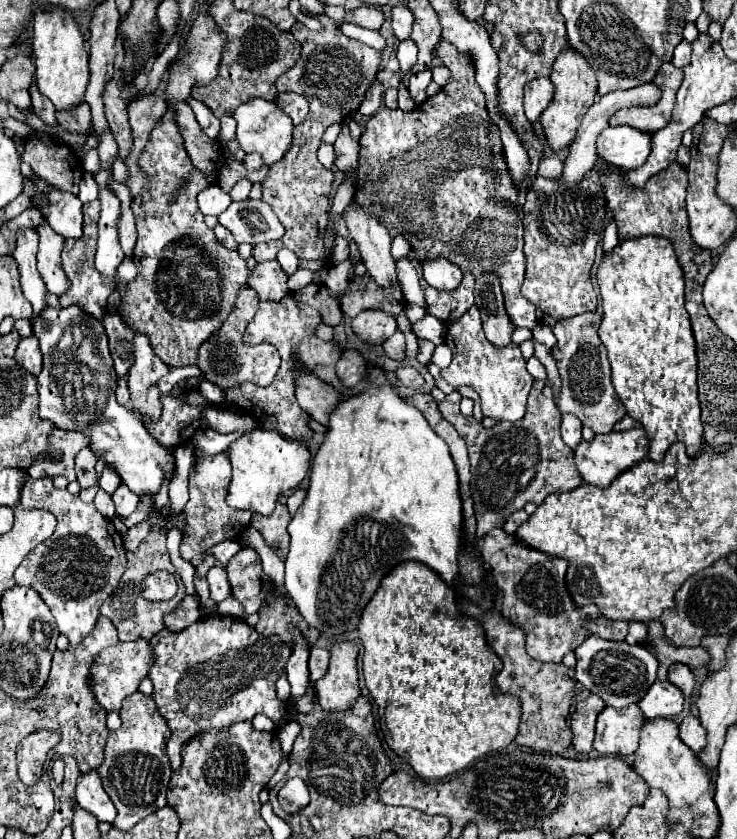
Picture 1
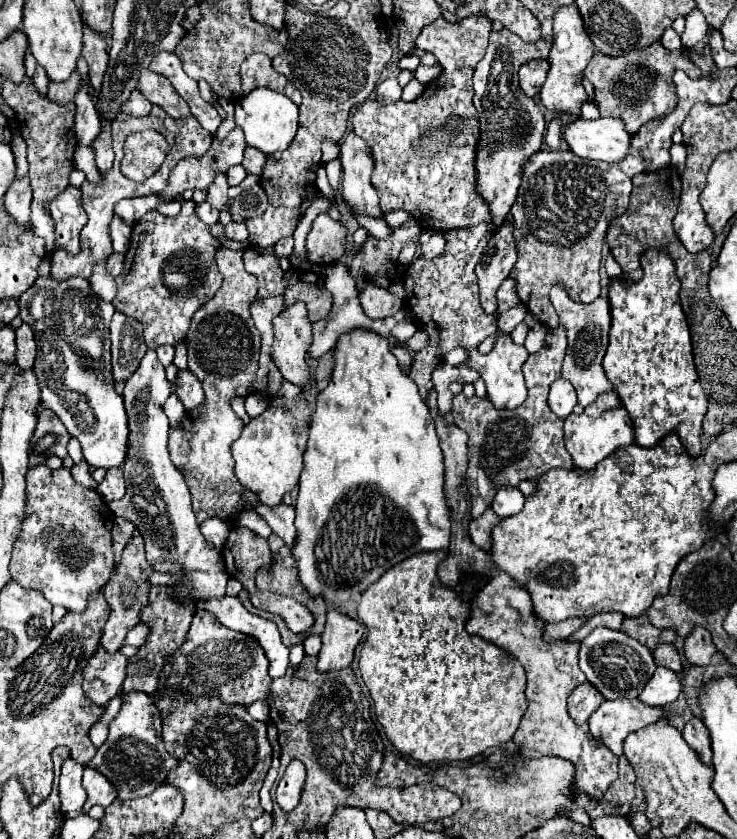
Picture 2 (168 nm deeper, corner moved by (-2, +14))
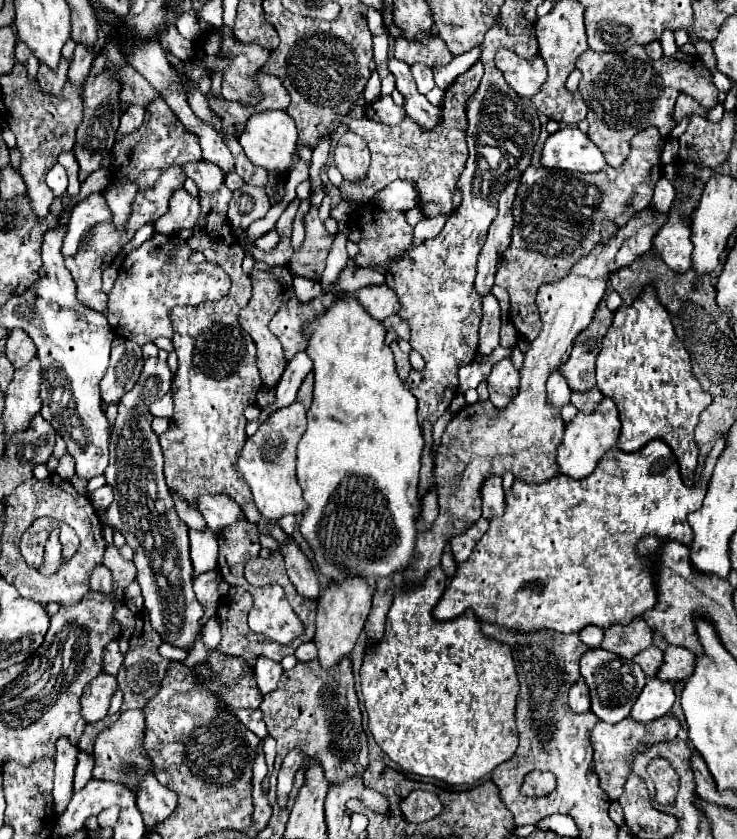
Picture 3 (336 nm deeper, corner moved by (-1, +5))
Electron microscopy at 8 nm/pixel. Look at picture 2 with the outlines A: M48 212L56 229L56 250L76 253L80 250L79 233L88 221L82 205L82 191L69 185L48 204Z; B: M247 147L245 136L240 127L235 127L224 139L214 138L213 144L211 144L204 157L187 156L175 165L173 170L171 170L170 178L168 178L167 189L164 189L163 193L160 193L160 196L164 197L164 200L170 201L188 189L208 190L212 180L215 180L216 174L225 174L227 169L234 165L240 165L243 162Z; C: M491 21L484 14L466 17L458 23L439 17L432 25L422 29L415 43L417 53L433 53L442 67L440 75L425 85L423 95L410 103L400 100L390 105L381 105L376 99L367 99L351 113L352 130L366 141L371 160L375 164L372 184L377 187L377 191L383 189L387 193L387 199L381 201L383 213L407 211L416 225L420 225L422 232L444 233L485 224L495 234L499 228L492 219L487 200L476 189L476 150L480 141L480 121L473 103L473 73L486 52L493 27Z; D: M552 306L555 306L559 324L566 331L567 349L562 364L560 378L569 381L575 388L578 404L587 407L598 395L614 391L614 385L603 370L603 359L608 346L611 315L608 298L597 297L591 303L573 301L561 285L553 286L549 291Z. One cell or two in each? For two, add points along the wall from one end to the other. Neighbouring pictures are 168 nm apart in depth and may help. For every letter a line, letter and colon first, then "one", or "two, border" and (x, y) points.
A: one
B: one
C: one
D: one

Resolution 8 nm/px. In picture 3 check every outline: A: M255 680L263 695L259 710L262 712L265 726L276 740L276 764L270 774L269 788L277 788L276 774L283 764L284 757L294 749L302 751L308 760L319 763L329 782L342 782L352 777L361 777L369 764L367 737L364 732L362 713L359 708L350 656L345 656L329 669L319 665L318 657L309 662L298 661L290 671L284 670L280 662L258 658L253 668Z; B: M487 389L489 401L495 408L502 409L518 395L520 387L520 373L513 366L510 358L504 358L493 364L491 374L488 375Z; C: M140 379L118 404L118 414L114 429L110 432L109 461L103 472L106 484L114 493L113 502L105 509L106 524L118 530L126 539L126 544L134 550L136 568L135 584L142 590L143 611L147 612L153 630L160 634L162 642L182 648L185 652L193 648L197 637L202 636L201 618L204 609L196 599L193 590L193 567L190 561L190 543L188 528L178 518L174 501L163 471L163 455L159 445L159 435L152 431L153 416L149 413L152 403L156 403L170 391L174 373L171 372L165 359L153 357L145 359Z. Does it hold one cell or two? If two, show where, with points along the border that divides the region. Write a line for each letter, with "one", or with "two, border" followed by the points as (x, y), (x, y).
A: two, border (284, 670), (276, 687), (263, 695)
B: one
C: one

